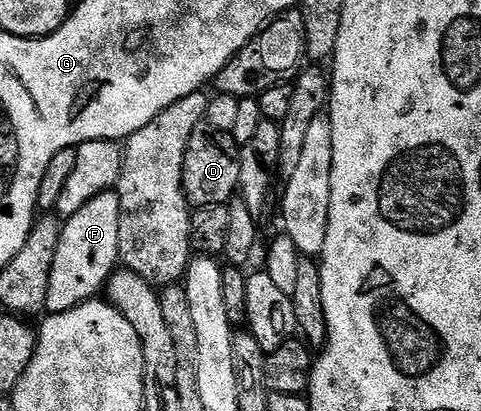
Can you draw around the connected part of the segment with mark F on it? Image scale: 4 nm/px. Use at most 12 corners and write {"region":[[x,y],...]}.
{"region":[[109,191],[63,222],[49,314],[93,300],[120,261]]}

